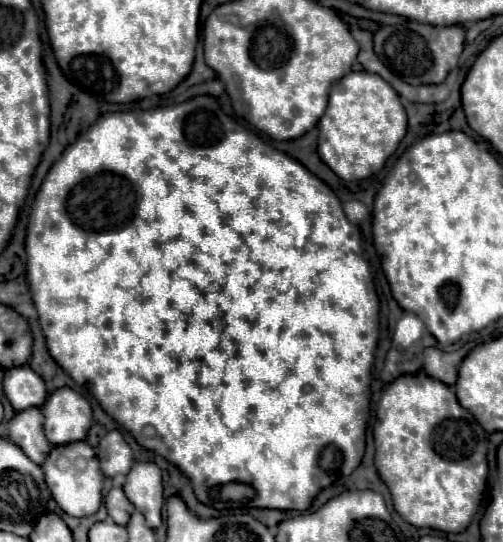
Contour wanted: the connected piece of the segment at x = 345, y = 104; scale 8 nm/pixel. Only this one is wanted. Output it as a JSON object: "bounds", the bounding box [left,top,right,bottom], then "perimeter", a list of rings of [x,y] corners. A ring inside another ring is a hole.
{"bounds":[319,71,407,180],"perimeter":[[[367,71],[351,72],[333,84],[329,106],[319,120],[319,156],[339,178],[363,180],[385,166],[405,134],[407,114],[391,84]]]}

